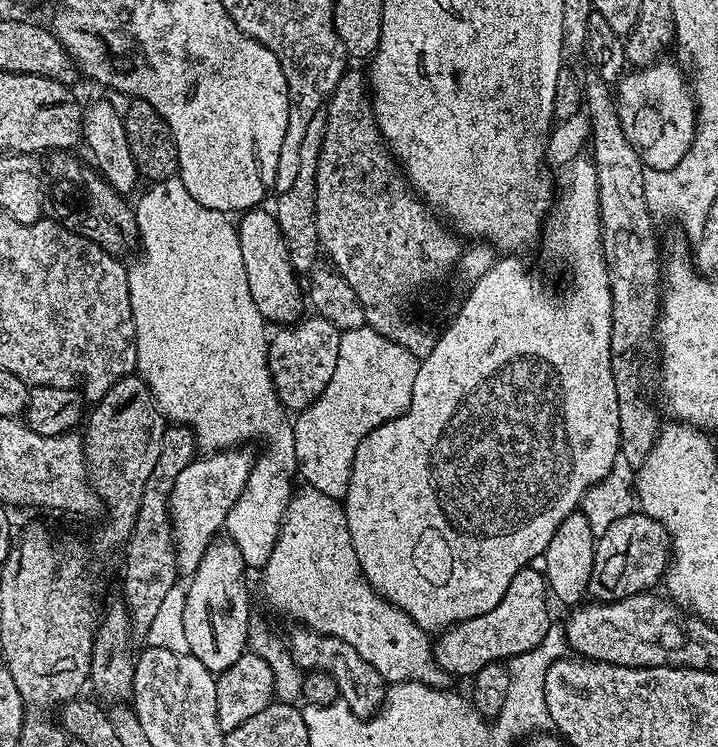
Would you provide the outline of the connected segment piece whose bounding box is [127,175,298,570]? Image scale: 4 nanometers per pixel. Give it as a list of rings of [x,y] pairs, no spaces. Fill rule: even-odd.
[[[179,175],[149,183],[147,187],[148,192],[142,193],[140,201],[135,201],[134,204],[136,234],[140,253],[137,254],[136,261],[133,264],[129,263],[127,265],[130,306],[132,307],[132,317],[136,327],[136,372],[141,380],[147,382],[156,404],[160,407],[160,413],[171,423],[182,424],[195,434],[197,449],[219,452],[225,448],[243,445],[248,442],[244,440],[252,439],[261,440],[264,443],[264,449],[261,450],[260,456],[258,452],[255,457],[252,473],[246,482],[246,486],[242,490],[238,502],[234,502],[230,514],[226,514],[226,522],[224,523],[227,539],[232,540],[234,546],[238,546],[238,554],[242,554],[245,565],[249,569],[262,570],[270,558],[270,550],[274,550],[274,542],[278,540],[278,530],[280,529],[282,518],[286,514],[286,506],[291,502],[294,495],[292,479],[295,481],[298,476],[296,455],[294,454],[293,421],[278,398],[276,388],[272,385],[272,375],[268,369],[270,332],[266,327],[266,321],[262,318],[262,314],[258,314],[258,306],[254,306],[254,298],[250,298],[250,286],[246,282],[246,266],[242,262],[242,249],[238,246],[236,224],[233,221],[228,221],[231,219],[225,213],[210,210],[210,206],[202,206],[202,202],[194,202],[194,198],[190,198],[186,186],[180,181]]]

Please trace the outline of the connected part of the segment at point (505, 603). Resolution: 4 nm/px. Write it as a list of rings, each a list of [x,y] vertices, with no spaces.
[[[529,566],[520,570],[511,579],[502,601],[491,611],[439,633],[433,643],[433,656],[444,672],[453,677],[470,678],[484,665],[506,662],[522,653],[536,651],[547,641],[550,634],[550,614],[545,596],[550,591],[545,573],[535,568]]]

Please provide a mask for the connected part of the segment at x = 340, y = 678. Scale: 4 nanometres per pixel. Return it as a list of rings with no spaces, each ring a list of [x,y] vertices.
[[[303,626],[296,628],[290,638],[288,637],[286,644],[292,654],[292,661],[302,670],[320,669],[330,674],[340,691],[339,699],[346,706],[350,706],[350,710],[354,710],[356,716],[367,718],[374,715],[384,703],[386,681],[382,674],[378,674],[378,670],[374,670],[374,666],[370,666],[366,658],[358,655],[358,650],[354,650],[354,646],[350,646],[342,639],[322,635]]]

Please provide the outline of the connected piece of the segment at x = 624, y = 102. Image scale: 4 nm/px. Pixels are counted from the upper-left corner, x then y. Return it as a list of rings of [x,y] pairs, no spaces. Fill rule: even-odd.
[[[668,58],[630,72],[619,81],[615,93],[616,113],[620,116],[622,130],[640,153],[645,169],[676,168],[682,158],[686,158],[696,133],[696,98],[692,94],[689,77],[685,69],[683,72]]]

